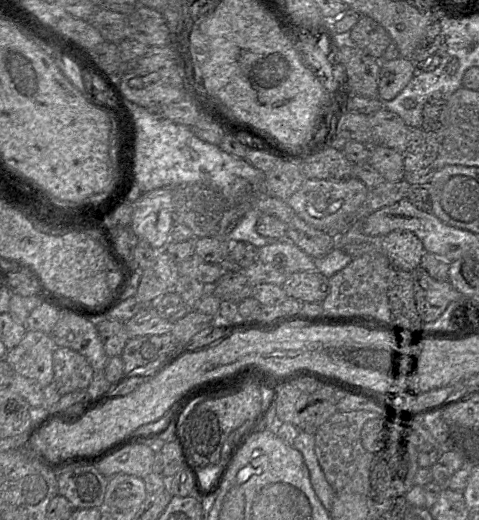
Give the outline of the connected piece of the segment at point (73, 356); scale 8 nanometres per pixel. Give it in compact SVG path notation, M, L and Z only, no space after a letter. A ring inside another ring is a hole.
M56 347L53 352L54 380L60 395L86 390L94 370L87 359L68 347Z

